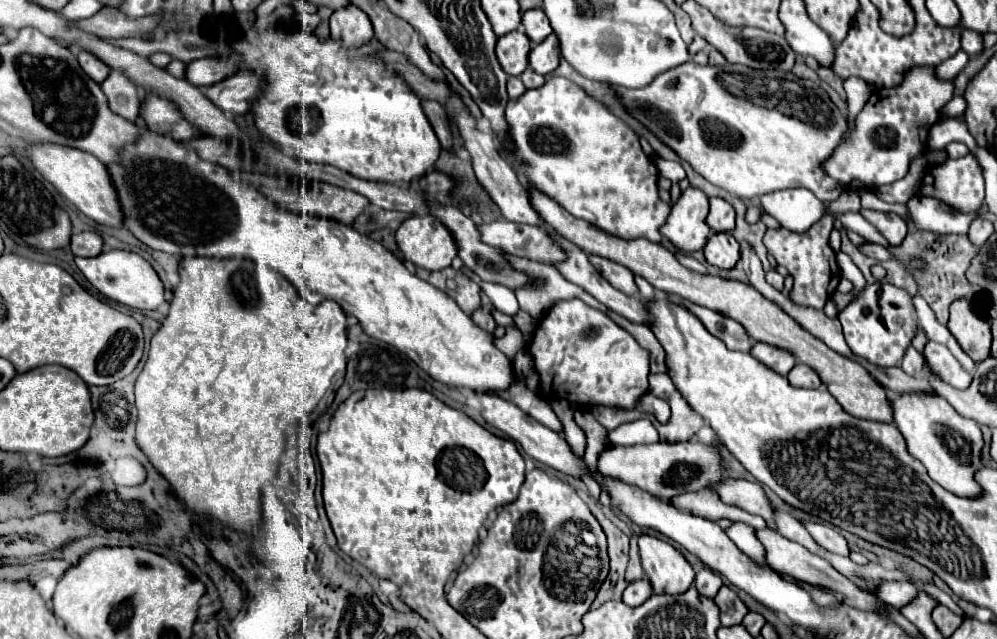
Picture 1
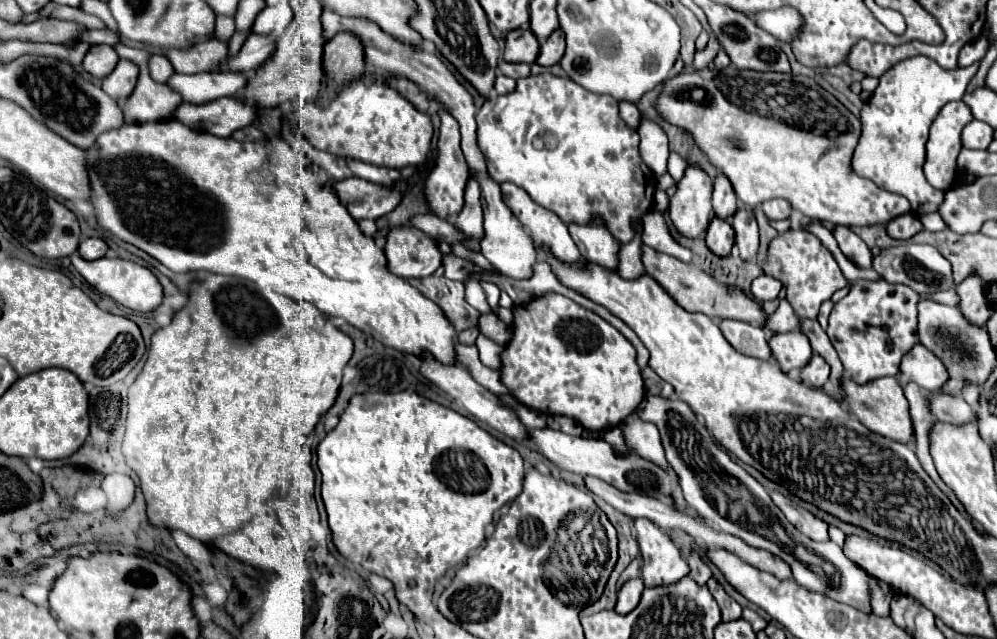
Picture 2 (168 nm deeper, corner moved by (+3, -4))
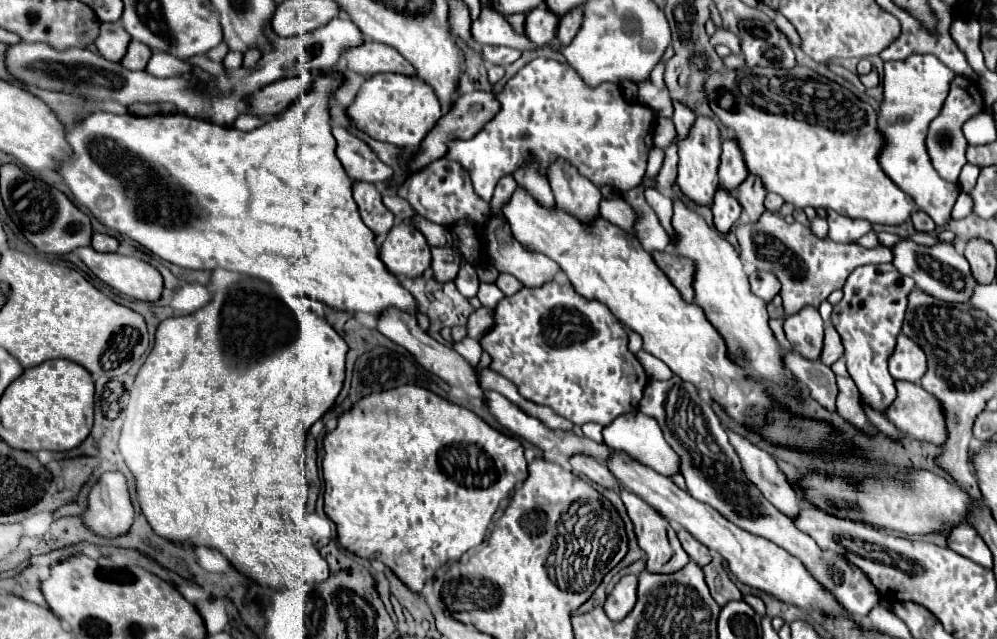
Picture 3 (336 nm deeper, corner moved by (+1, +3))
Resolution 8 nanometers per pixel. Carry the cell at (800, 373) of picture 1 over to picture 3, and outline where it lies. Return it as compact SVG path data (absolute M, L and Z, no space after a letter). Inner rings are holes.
M828 326L826 336L824 336L824 348L820 354L820 362L824 362L826 366L832 366L842 356L842 352L844 352L844 348L842 348L838 332L832 326Z

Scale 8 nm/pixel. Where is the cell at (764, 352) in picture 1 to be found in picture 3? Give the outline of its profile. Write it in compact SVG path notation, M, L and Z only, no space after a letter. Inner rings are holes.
M804 308L796 316L788 316L784 322L786 338L794 352L808 360L816 360L822 352L824 322L816 308Z

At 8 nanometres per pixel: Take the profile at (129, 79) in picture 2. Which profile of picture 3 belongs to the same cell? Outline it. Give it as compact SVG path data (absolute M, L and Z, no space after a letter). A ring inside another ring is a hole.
M132 40L130 46L128 46L128 52L124 54L124 58L120 60L120 64L126 68L126 70L144 70L148 60L150 60L152 52L148 46Z

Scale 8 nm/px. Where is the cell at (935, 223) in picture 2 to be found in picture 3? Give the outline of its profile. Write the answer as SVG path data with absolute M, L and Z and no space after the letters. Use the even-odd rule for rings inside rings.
M962 192L962 194L958 196L958 200L956 200L954 210L952 210L952 220L960 220L960 218L968 216L968 214L970 214L970 208L972 208L970 202L972 202L970 196L968 196L966 192Z

